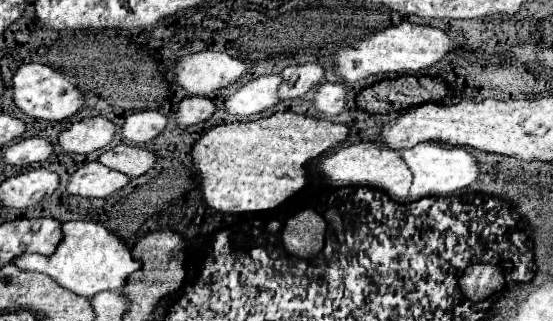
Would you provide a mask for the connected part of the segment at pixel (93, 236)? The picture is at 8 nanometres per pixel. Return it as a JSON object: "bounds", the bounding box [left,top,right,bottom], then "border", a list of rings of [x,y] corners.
{"bounds":[16,222,142,298],"border":[[[64,222],[62,224],[64,238],[58,244],[56,252],[52,256],[40,256],[40,254],[26,254],[24,258],[16,258],[16,266],[24,270],[36,270],[42,274],[48,274],[54,278],[60,286],[76,292],[78,296],[92,298],[94,294],[102,290],[118,290],[126,284],[126,278],[142,268],[142,262],[138,262],[128,244],[110,234],[104,226],[94,222]]]}

